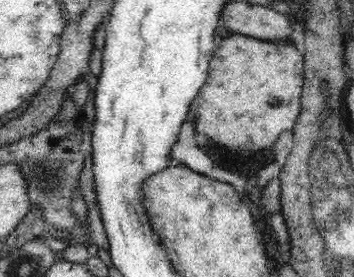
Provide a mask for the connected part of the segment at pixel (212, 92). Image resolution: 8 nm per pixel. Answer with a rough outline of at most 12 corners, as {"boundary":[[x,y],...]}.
{"boundary":[[221,39],[188,121],[233,159],[292,132],[294,43]]}

